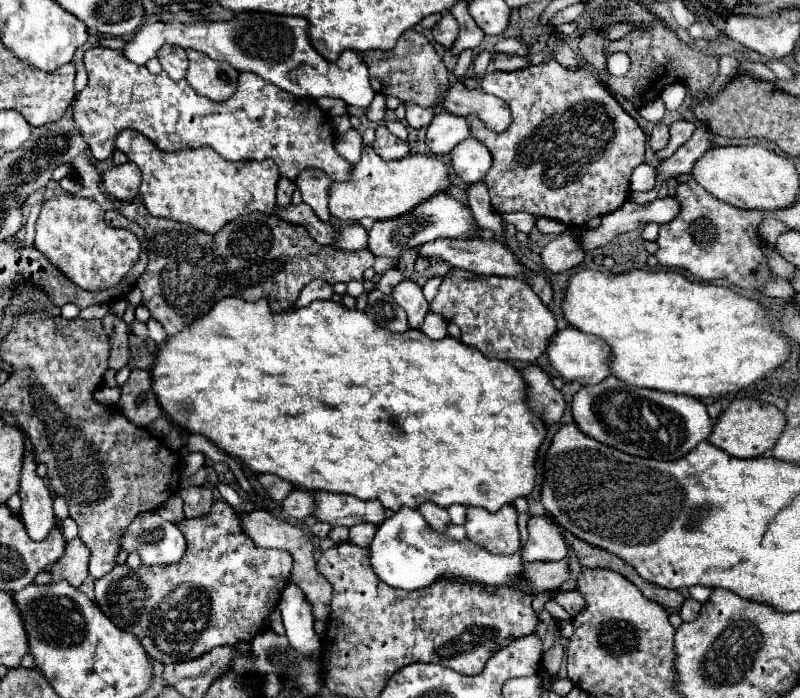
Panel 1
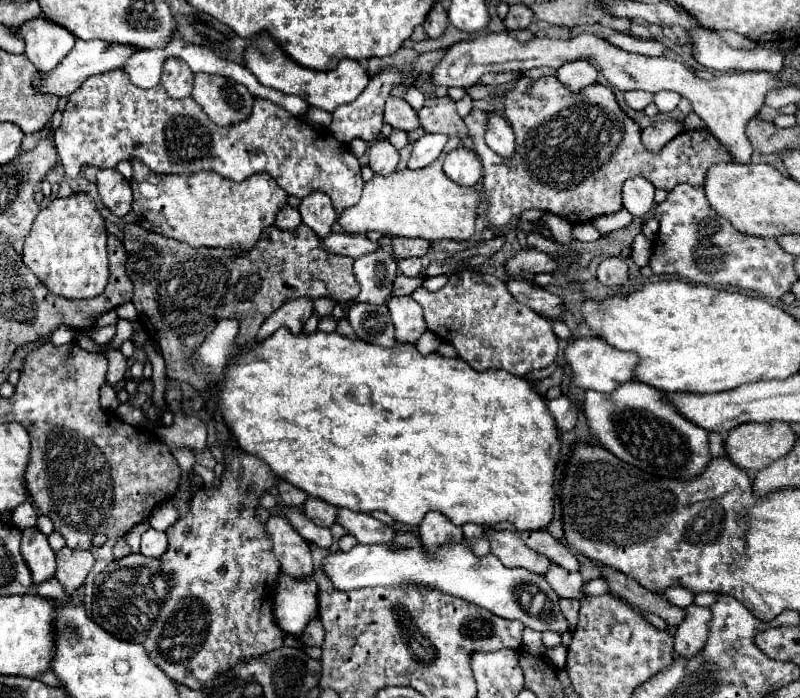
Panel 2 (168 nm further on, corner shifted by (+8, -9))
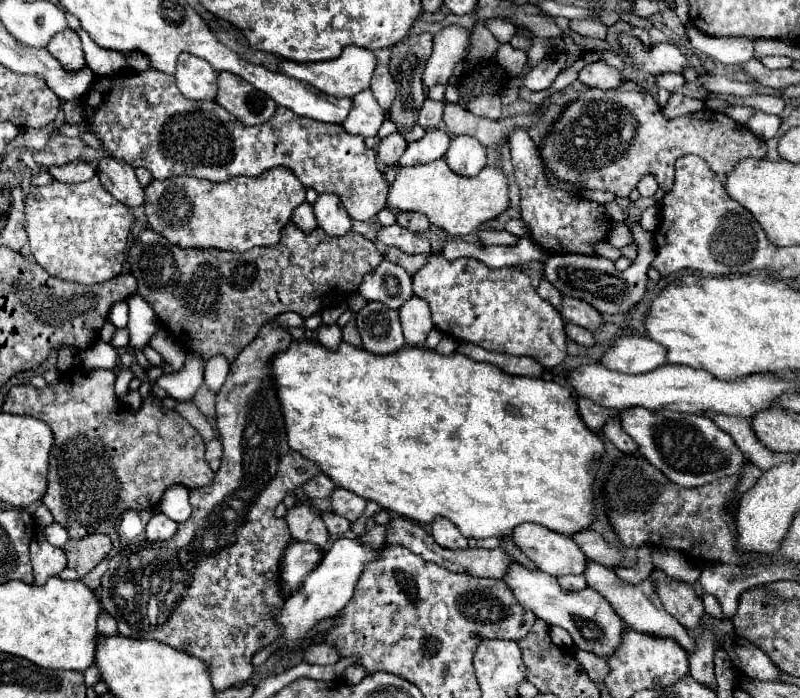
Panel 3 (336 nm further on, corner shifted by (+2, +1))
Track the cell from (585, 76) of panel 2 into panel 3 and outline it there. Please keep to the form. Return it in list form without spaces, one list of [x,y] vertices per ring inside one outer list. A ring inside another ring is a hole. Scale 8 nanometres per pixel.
[[[594,62],[594,64],[586,64],[580,72],[578,72],[578,80],[588,86],[588,88],[600,88],[600,90],[610,90],[610,88],[620,88],[624,78],[622,74],[608,66],[606,62]]]

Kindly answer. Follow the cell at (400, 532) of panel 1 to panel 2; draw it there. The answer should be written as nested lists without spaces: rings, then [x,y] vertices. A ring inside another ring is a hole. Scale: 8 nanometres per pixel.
[[[396,530],[392,544],[388,544],[386,548],[358,544],[350,552],[328,554],[322,562],[322,568],[332,578],[332,584],[338,590],[358,590],[366,586],[424,586],[486,608],[500,618],[520,620],[524,626],[538,632],[552,630],[562,634],[568,630],[564,616],[560,614],[558,598],[540,574],[524,568],[506,568],[494,554],[480,558],[462,542],[446,542],[432,552],[424,548],[414,532]]]

